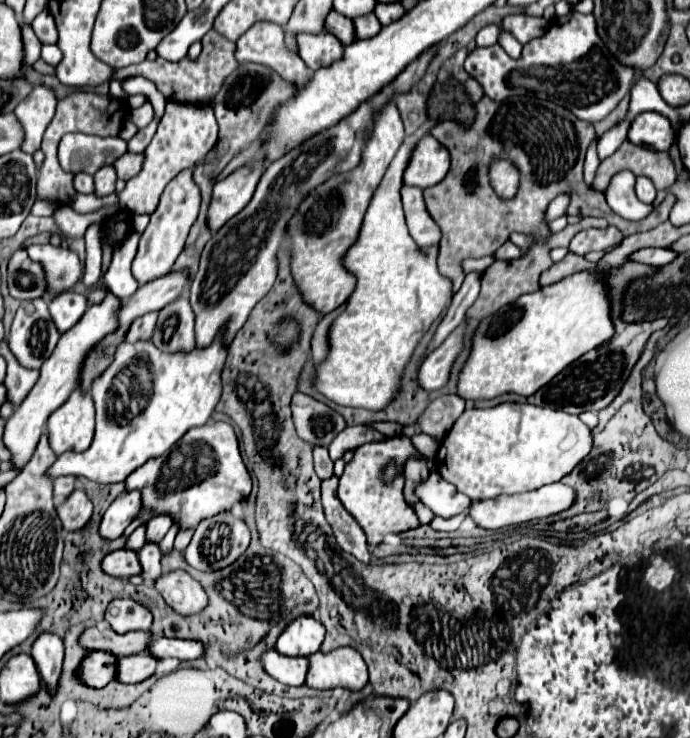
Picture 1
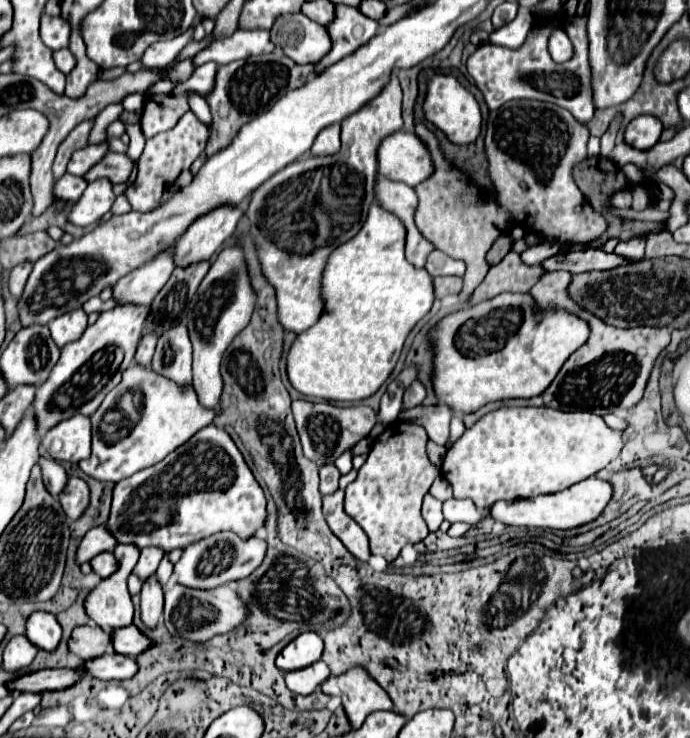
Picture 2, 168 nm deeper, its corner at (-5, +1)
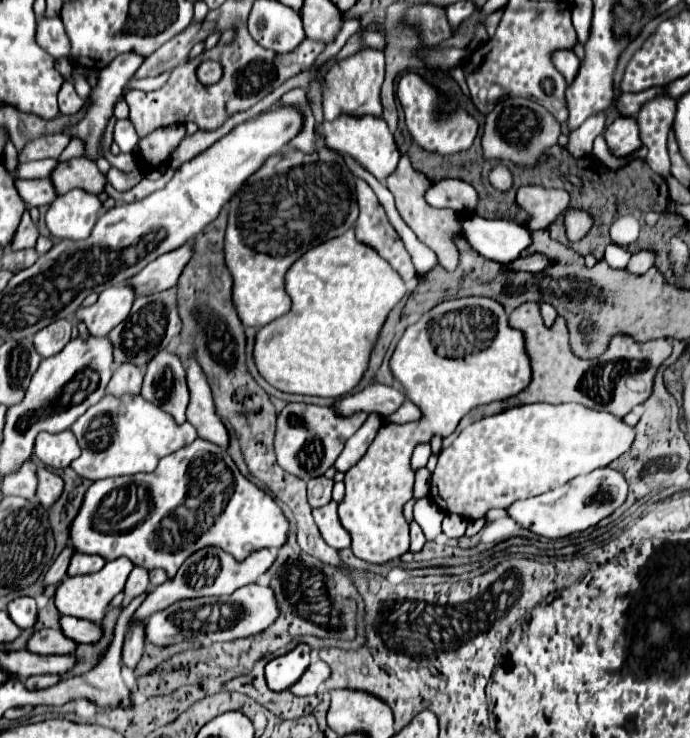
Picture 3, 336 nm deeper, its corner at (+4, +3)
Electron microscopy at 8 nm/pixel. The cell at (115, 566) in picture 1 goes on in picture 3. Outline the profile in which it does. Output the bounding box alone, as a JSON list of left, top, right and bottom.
[67,553,105,575]

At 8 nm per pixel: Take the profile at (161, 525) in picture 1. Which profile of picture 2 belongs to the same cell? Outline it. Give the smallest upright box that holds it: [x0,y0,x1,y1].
[134,547,164,581]

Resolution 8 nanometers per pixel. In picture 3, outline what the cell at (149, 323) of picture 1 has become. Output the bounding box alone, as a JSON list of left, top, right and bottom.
[105,365,143,397]

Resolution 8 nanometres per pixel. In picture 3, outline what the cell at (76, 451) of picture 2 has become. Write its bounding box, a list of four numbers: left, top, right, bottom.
[35,429,81,469]

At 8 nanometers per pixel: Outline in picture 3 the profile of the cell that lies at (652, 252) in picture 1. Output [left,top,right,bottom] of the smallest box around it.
[505,253,551,273]

